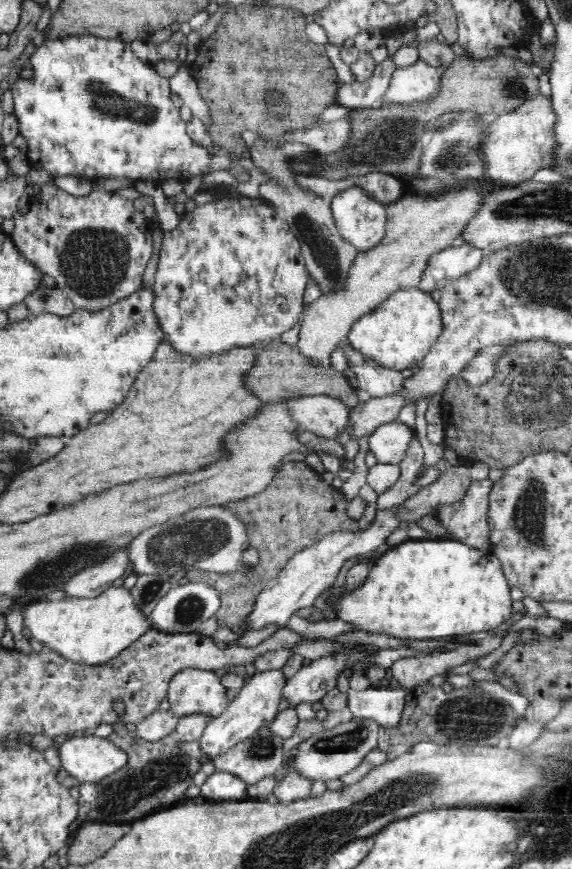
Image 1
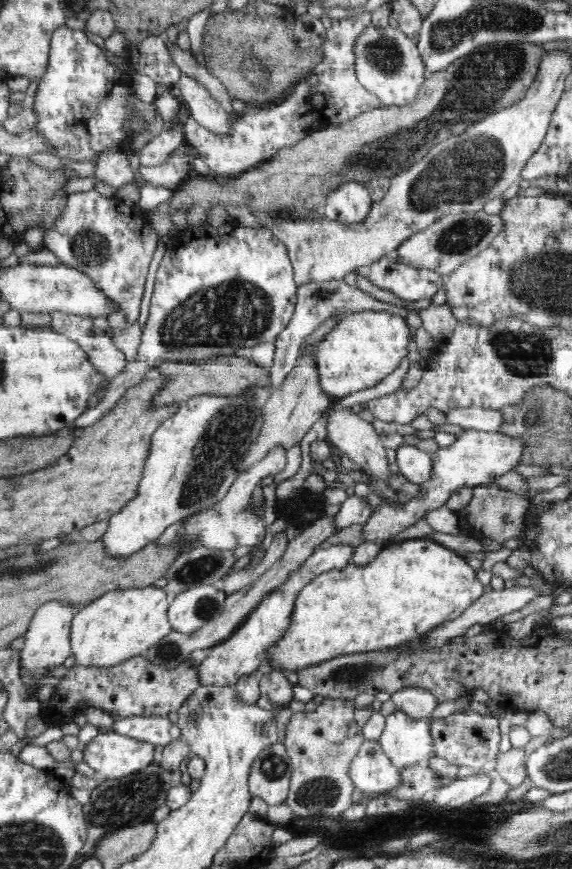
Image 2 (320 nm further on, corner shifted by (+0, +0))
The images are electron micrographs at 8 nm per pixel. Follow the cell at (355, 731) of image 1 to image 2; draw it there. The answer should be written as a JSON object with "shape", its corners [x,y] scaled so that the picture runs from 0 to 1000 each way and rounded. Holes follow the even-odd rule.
{"shape":[[[642,850],[608,881],[608,896],[622,908],[647,914],[671,914],[699,900],[696,885],[675,871],[663,853]]]}

